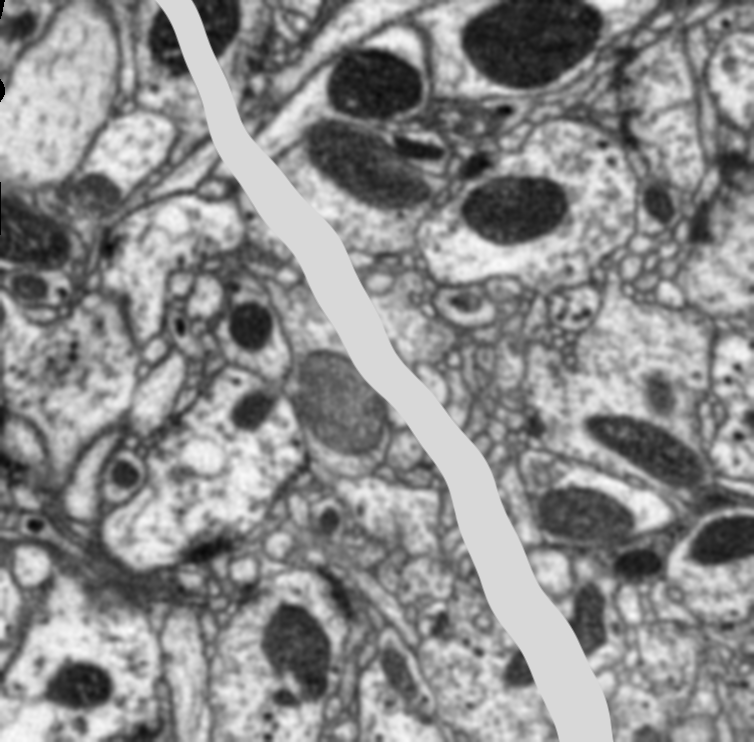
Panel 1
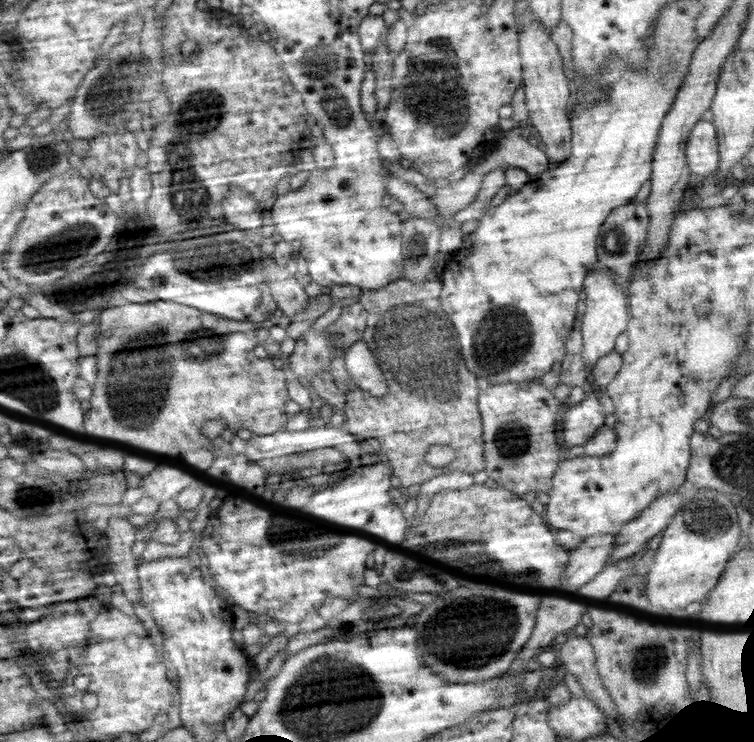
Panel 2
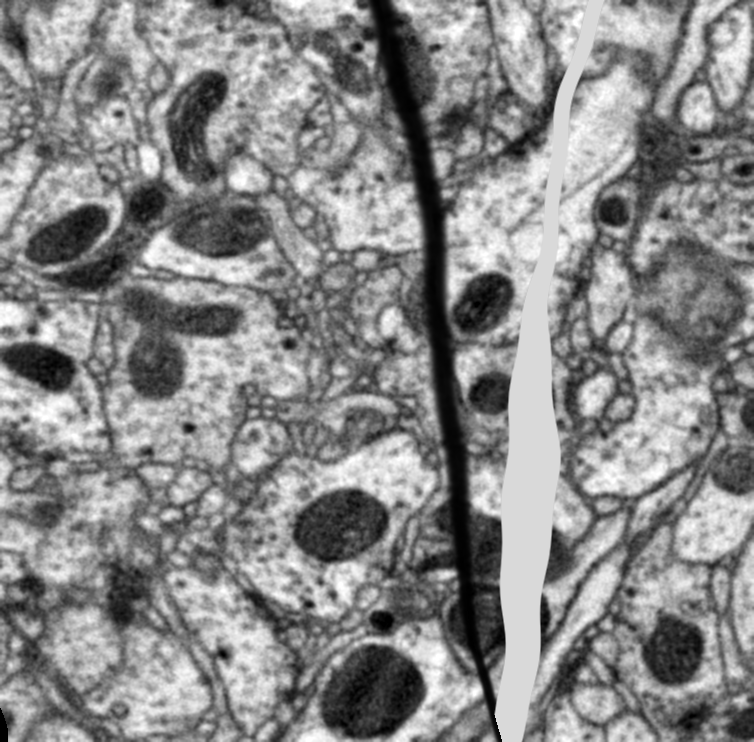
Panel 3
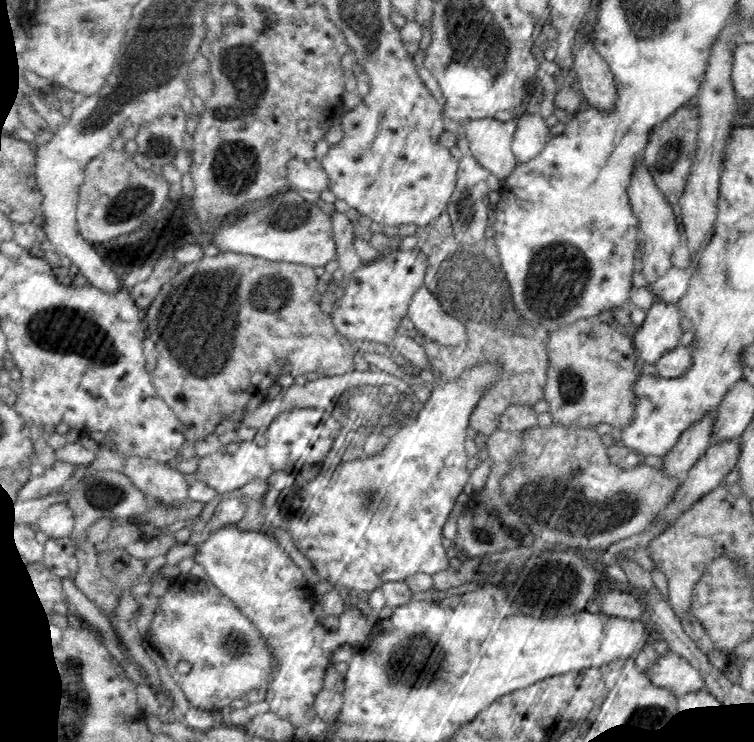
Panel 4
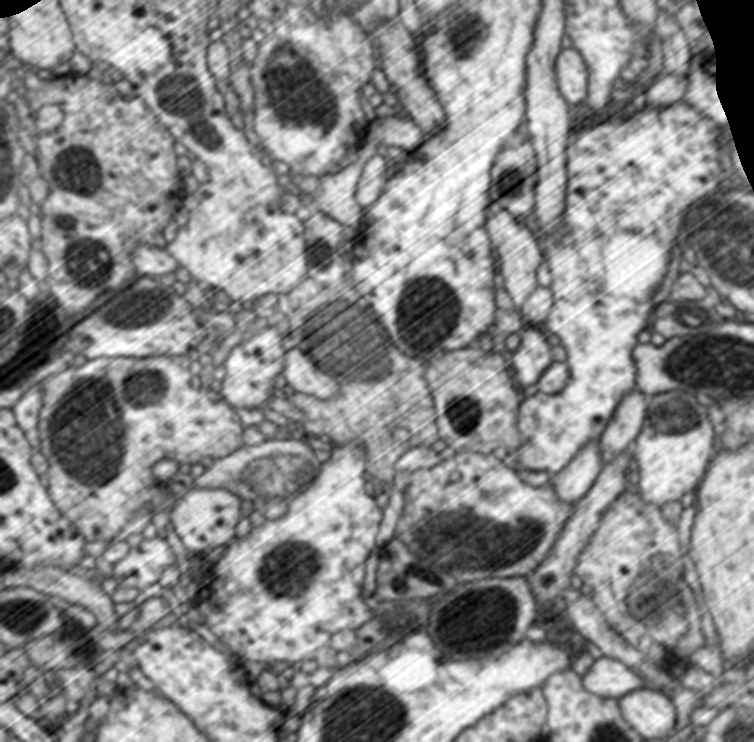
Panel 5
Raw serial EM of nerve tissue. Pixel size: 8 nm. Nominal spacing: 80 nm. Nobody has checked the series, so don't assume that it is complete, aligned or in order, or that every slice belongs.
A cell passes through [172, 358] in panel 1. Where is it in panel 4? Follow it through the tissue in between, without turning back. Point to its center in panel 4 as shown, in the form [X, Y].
[656, 219]

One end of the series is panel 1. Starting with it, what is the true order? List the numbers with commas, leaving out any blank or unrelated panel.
1, 3, 2, 5, 4

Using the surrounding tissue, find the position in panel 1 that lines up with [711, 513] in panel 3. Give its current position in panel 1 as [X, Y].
[126, 162]

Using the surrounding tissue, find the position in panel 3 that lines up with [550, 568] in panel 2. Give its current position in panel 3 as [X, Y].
[581, 529]

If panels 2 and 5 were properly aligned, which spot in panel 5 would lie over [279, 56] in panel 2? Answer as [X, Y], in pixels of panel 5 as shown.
[137, 101]

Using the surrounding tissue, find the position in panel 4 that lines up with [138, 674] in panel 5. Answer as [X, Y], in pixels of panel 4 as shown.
[205, 573]

